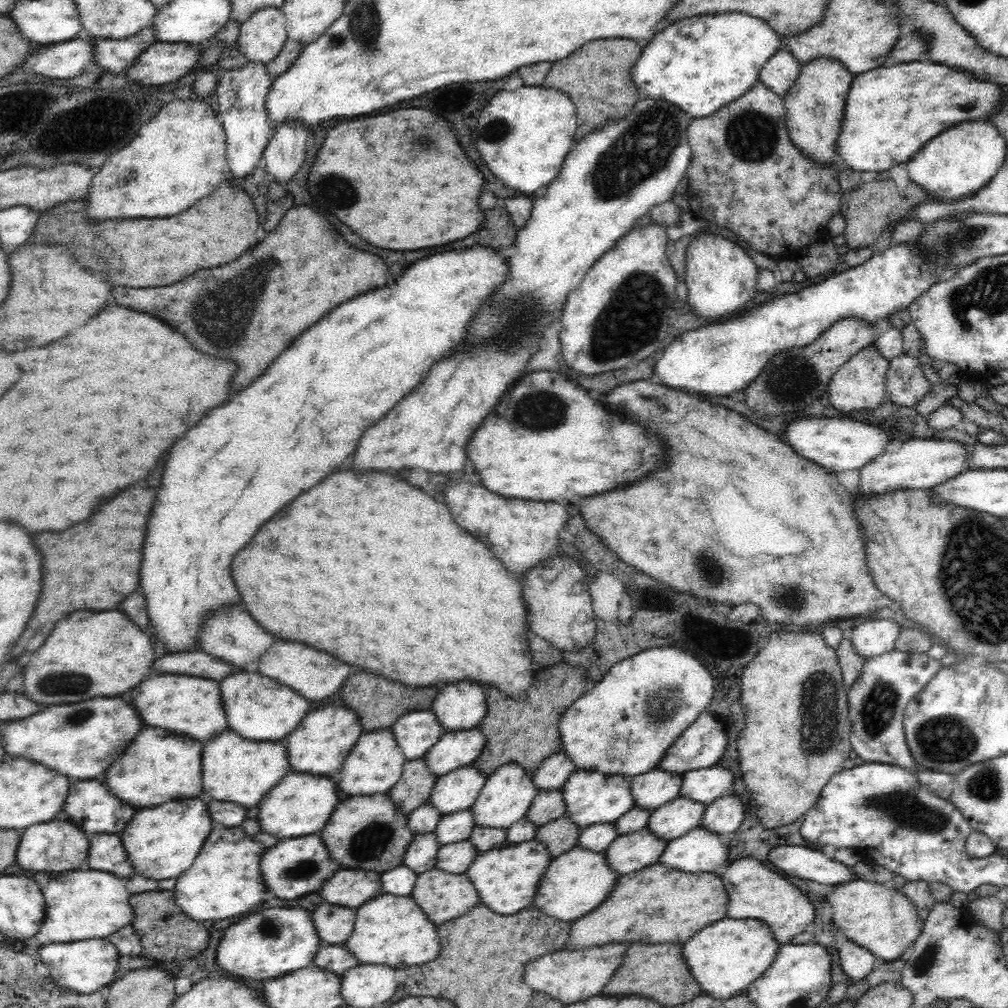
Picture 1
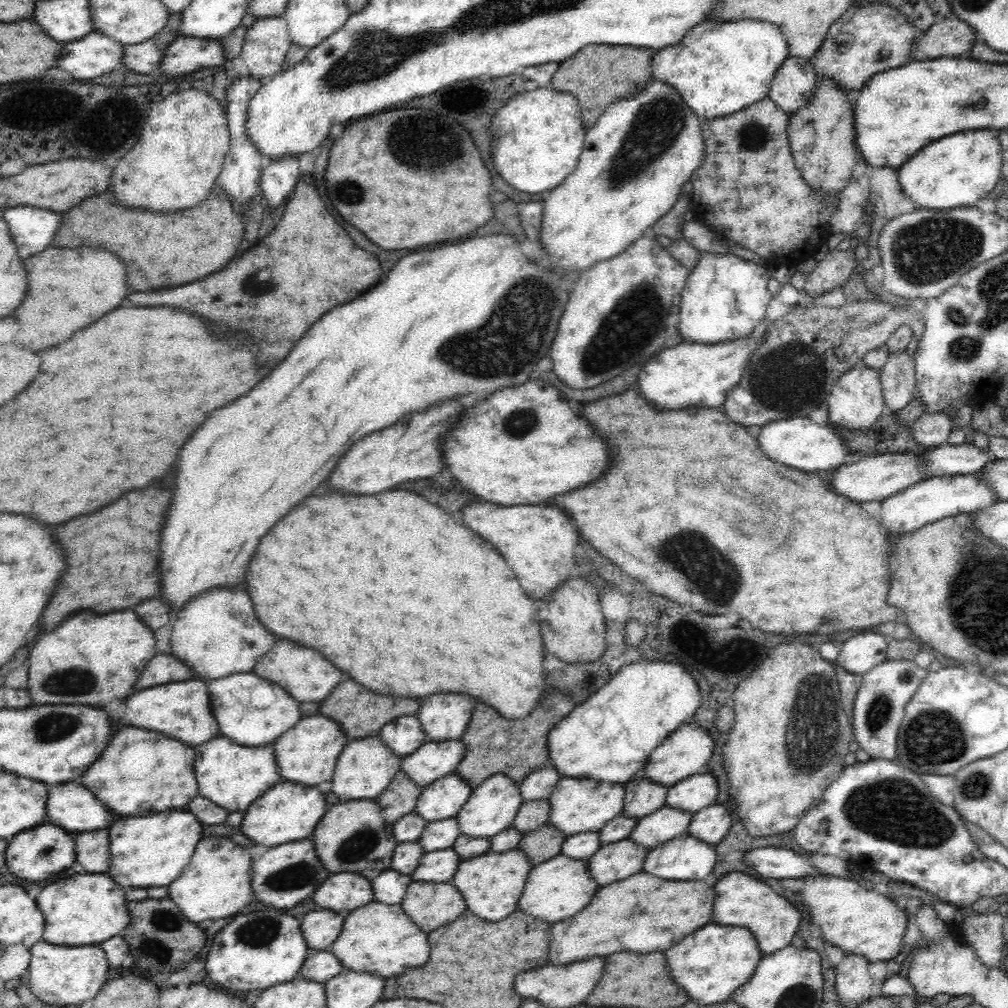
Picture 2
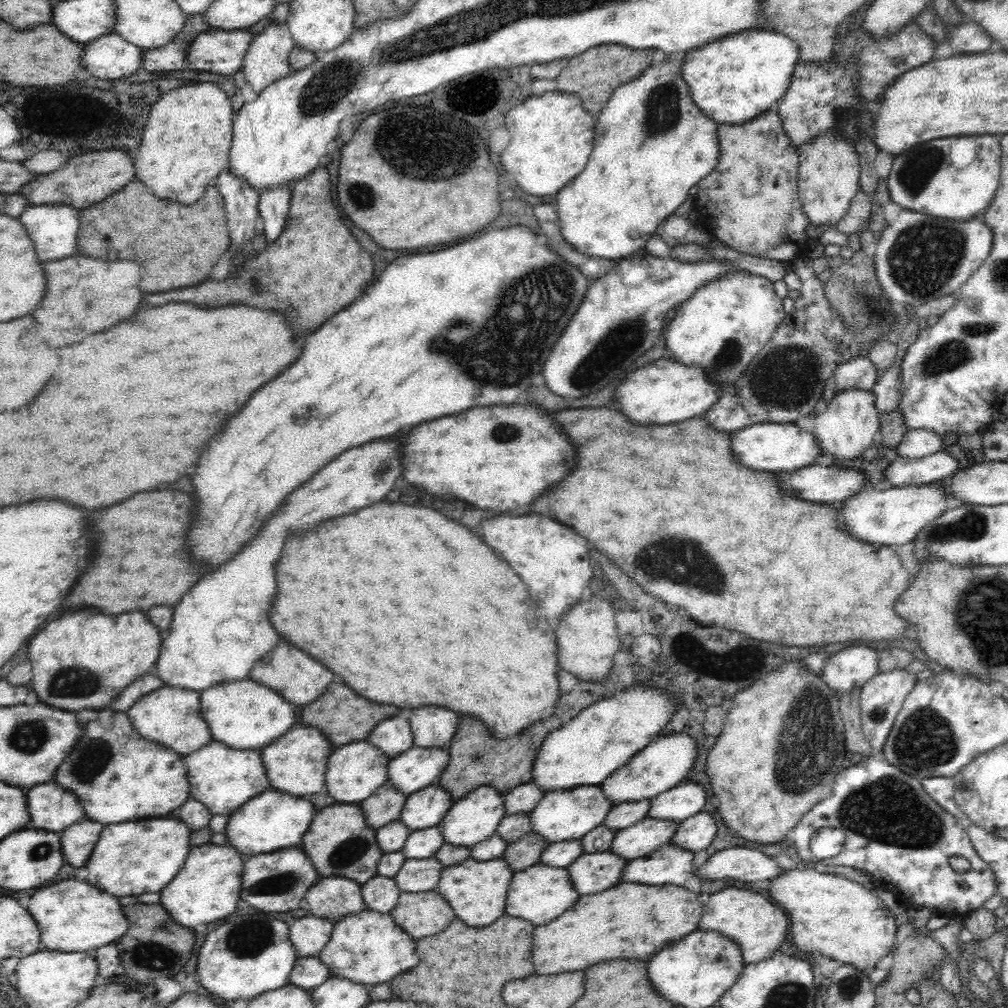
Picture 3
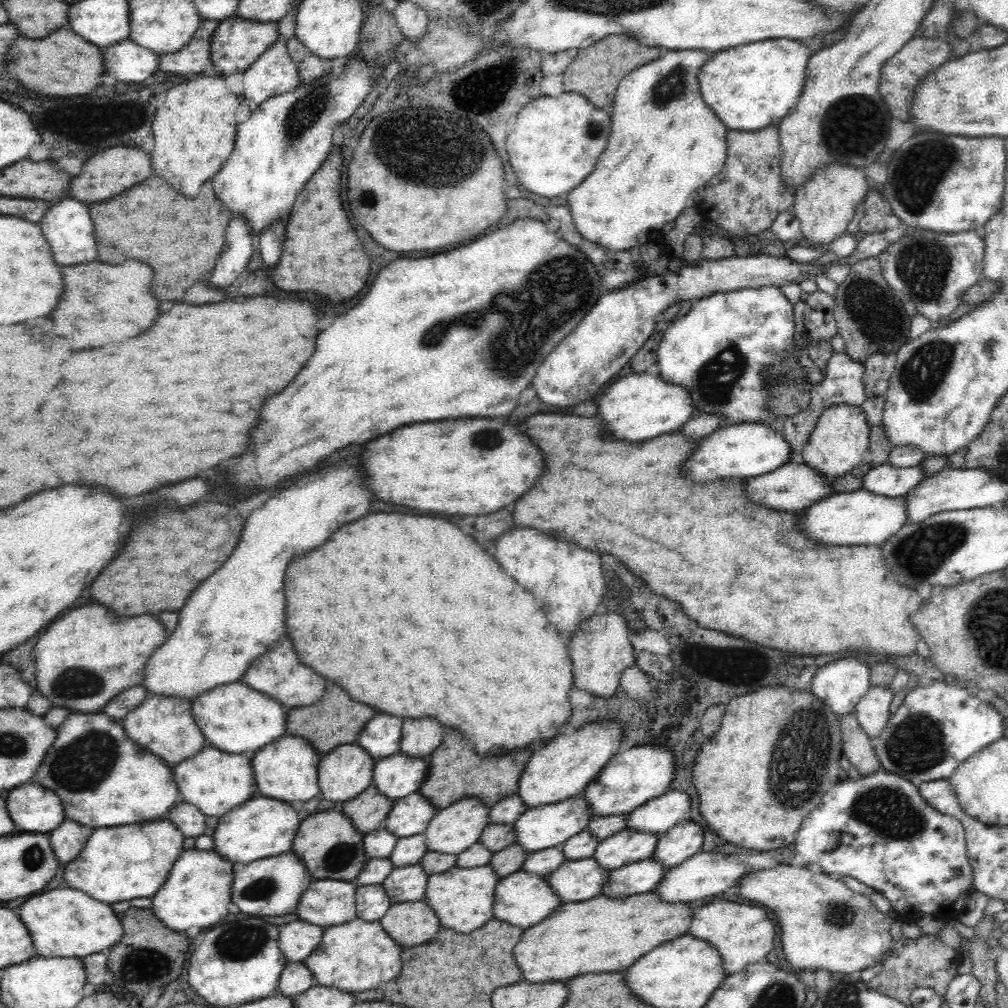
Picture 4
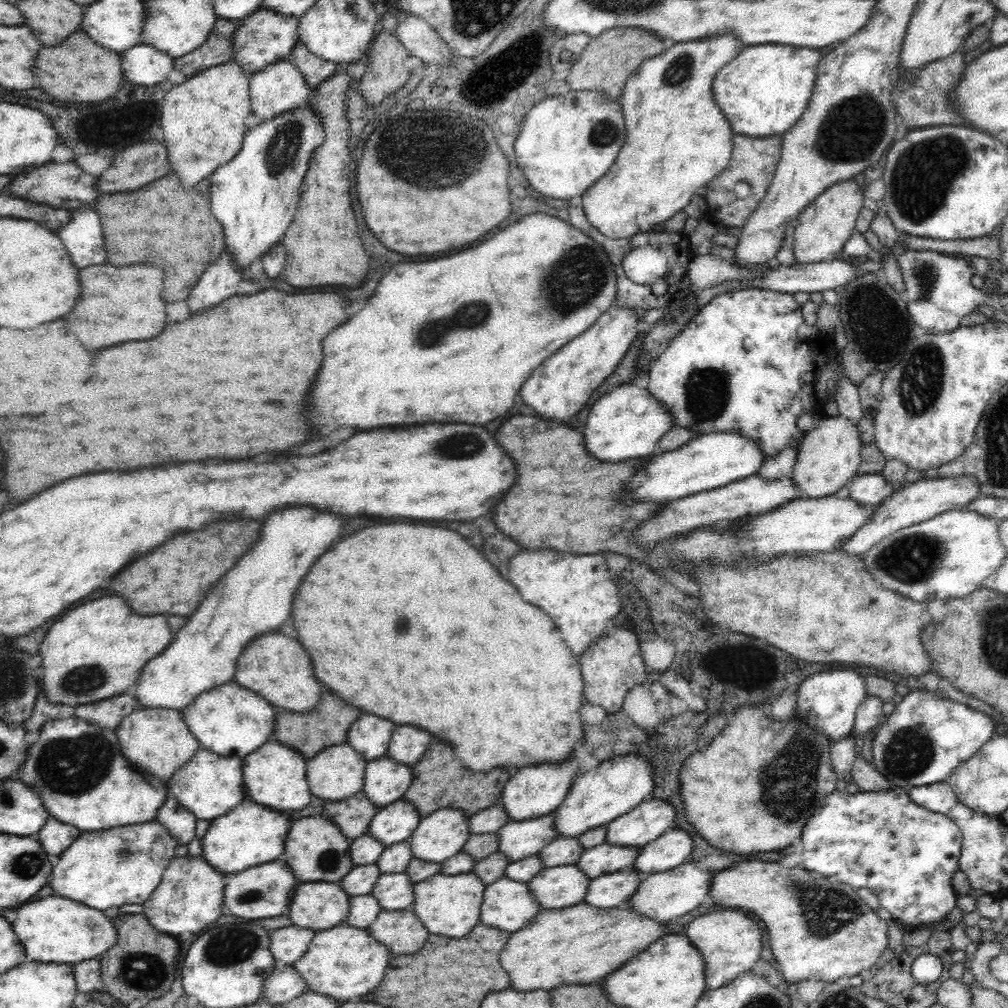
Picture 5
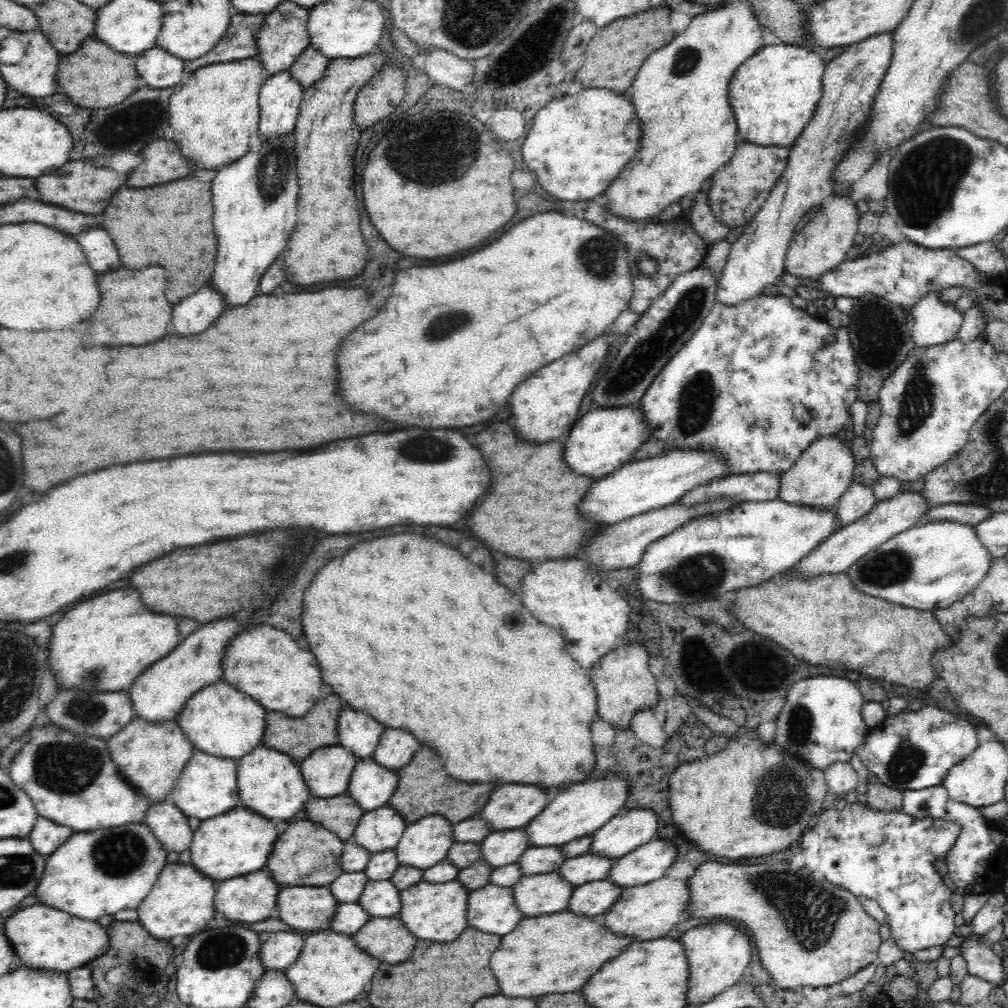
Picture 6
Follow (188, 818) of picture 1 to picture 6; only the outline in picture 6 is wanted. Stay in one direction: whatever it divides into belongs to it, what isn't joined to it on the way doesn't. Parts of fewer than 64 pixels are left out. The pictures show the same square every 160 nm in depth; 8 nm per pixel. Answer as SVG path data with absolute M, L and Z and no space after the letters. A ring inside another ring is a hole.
M144 822L96 828L88 832L75 832L52 854L46 856L44 872L34 892L39 902L50 908L66 912L77 919L97 921L106 914L112 915L120 910L138 908L153 884L158 881L164 866L167 865L166 855L167 852Z

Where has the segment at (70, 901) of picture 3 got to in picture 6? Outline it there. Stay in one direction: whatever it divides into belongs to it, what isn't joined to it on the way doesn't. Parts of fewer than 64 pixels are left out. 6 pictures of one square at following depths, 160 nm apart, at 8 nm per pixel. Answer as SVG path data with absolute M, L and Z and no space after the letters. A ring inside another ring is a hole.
M42 903L16 912L4 922L2 928L21 966L34 970L69 973L71 970L88 966L92 960L108 950L106 928L100 927L97 921L77 919Z

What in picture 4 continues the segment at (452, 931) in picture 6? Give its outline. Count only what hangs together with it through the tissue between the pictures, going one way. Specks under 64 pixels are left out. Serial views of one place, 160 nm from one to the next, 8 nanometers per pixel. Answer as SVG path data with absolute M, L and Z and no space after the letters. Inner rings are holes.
M490 865L476 868L454 866L447 872L427 876L423 900L434 911L441 928L468 934L492 919L492 896L498 880Z

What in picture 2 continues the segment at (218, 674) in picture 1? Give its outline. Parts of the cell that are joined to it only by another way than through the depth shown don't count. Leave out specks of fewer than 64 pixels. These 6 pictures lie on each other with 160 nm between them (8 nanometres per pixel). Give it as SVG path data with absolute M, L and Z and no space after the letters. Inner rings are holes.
M154 654L152 660L148 662L148 666L144 668L144 672L140 674L140 678L136 679L136 684L133 686L134 690L131 690L130 693L192 679L192 671L172 655Z

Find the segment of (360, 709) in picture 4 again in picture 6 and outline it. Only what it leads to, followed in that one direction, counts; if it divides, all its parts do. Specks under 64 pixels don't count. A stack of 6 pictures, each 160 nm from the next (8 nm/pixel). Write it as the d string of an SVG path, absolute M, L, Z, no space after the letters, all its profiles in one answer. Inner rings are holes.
M330 694L318 704L312 705L308 712L300 718L292 718L281 712L268 712L264 718L264 732L262 747L275 749L285 756L290 756L298 766L316 748L339 745L336 734L336 716L344 703L336 694Z

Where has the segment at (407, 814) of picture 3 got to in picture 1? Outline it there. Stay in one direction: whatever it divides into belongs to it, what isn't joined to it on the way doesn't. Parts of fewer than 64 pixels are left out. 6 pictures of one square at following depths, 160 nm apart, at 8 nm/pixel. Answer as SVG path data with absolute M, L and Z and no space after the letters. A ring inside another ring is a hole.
M471 765L458 768L436 778L430 792L429 805L436 813L449 815L472 807L487 778Z

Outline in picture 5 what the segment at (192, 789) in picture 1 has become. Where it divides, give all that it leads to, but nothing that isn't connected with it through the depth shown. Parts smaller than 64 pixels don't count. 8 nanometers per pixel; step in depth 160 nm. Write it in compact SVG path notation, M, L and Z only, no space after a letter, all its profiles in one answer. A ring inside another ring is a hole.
M76 717L48 719L40 728L40 739L27 750L24 763L16 773L21 783L38 794L49 815L81 832L154 821L154 816L166 800L167 785L139 772L122 757L115 731L97 727Z

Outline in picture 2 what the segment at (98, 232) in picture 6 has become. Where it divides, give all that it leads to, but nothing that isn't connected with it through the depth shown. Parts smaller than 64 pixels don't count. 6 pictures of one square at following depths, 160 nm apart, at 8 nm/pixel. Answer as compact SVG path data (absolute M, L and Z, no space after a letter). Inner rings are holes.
M19 206L2 212L23 260L30 260L39 252L56 246L62 216L60 212L33 206Z

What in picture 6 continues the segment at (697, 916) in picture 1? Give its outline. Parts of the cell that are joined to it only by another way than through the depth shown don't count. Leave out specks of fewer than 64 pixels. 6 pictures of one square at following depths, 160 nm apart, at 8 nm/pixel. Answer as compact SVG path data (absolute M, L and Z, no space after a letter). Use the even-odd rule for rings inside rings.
M568 910L532 918L524 917L512 932L502 938L500 948L490 958L490 970L500 982L504 996L534 999L544 994L566 994L580 990L588 976L594 976L594 972L598 972L604 962L608 962L612 956L618 956L630 943L630 938L618 937L608 927L604 927L600 918L576 916Z

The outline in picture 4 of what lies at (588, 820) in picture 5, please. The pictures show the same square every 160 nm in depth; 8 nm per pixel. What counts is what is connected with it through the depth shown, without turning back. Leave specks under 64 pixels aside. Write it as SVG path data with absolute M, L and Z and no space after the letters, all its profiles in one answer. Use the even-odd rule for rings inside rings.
M659 746L632 747L626 752L617 753L600 770L592 783L582 790L582 796L593 817L627 816L648 800L662 796L669 790L674 775L673 753Z

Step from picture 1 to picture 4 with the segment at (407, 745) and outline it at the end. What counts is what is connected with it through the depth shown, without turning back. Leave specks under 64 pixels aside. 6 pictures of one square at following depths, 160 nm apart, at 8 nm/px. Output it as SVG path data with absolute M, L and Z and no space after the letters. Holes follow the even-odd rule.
M388 714L372 716L358 732L356 744L376 762L399 753L401 720Z

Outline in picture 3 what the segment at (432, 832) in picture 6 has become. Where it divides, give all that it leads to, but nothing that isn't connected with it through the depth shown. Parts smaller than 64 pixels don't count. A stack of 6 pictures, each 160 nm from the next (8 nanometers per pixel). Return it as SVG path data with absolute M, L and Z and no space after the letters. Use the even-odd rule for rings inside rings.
M481 786L469 792L459 802L452 804L446 816L437 825L440 829L440 835L442 835L442 843L470 848L476 843L490 838L496 832L502 816L506 815L504 806L504 798L496 789Z

